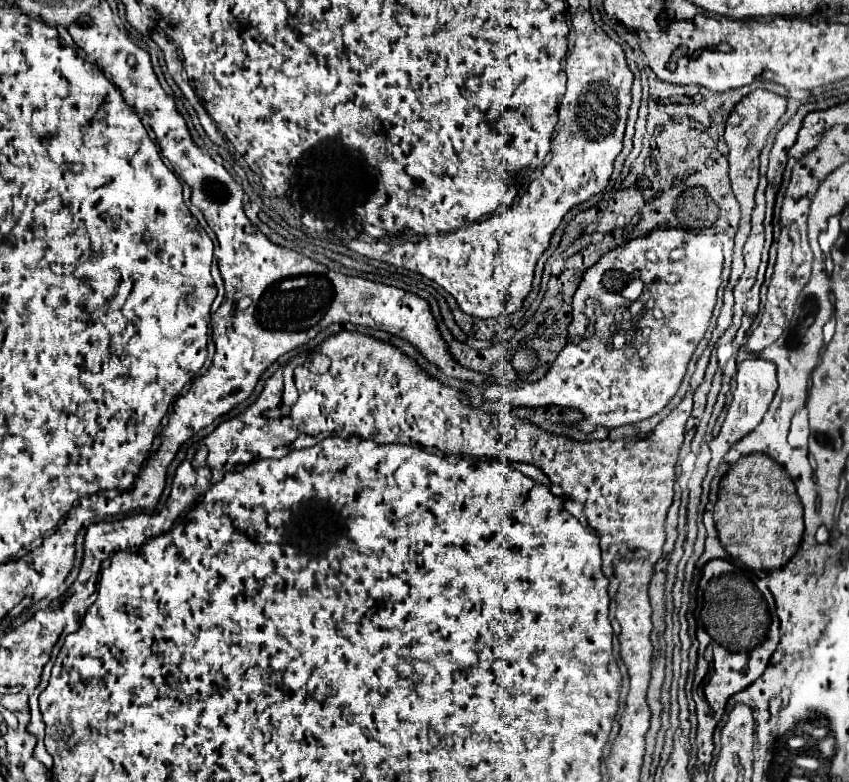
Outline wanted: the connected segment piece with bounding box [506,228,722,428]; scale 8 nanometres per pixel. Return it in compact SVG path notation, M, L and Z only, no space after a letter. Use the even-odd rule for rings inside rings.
M660 228L610 250L590 270L586 270L572 306L574 312L582 312L584 302L594 298L602 304L606 302L606 310L616 310L624 304L620 292L628 282L642 278L646 290L643 289L641 300L647 312L636 326L634 346L639 358L626 356L626 350L616 348L612 342L582 338L582 334L578 334L574 342L568 342L560 350L544 378L534 384L522 384L518 390L508 388L510 394L506 392L506 398L510 396L514 406L576 408L594 428L618 428L658 414L680 388L688 362L698 342L704 338L716 304L716 292L720 288L720 274L722 244L712 234L692 234L682 228ZM648 258L660 258L660 262L650 262Z

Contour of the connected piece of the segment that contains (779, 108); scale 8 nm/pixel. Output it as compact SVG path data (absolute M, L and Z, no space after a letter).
M754 90L750 92L746 98L742 98L736 108L732 110L728 122L726 122L726 130L724 130L724 140L730 148L728 152L728 162L730 162L730 184L732 184L732 192L736 196L736 200L742 206L742 220L740 220L740 228L736 232L736 246L734 246L734 258L732 258L732 272L730 272L730 280L726 290L734 290L736 282L740 280L742 272L744 272L744 258L742 258L742 248L746 244L746 238L750 234L750 216L754 210L754 192L758 186L758 156L766 144L766 138L770 134L770 130L776 126L776 122L780 120L780 116L786 112L786 98L768 92L768 90Z

